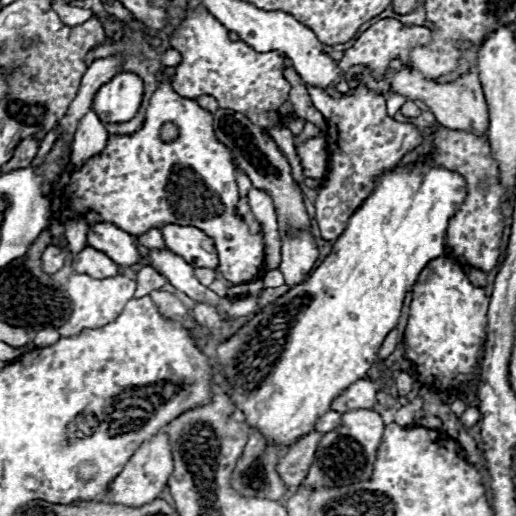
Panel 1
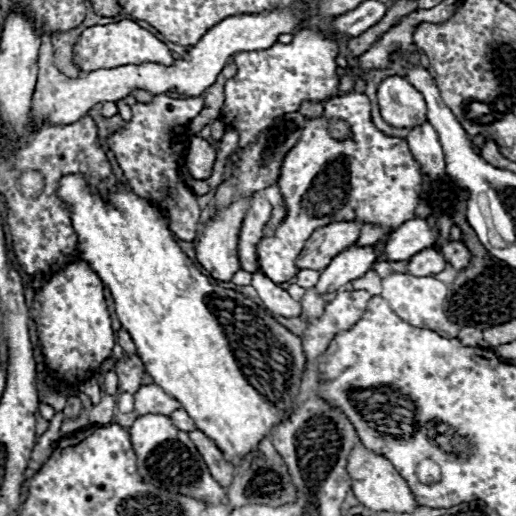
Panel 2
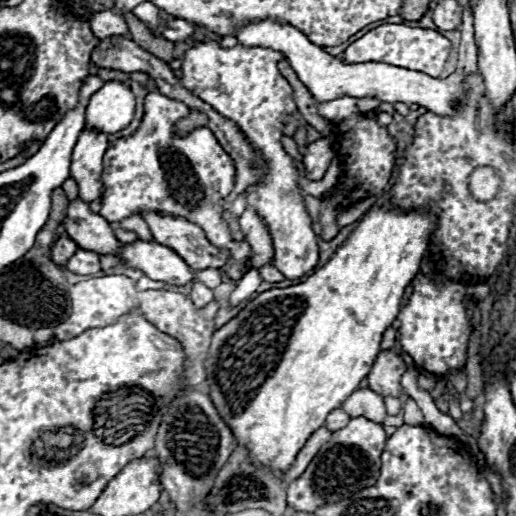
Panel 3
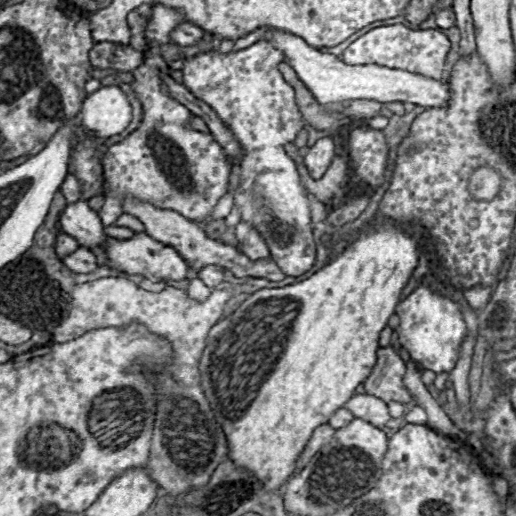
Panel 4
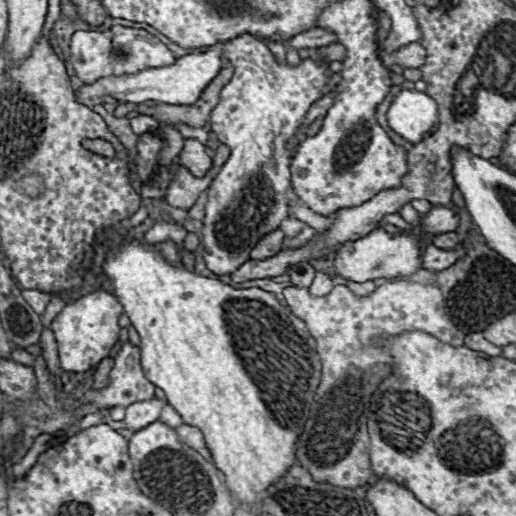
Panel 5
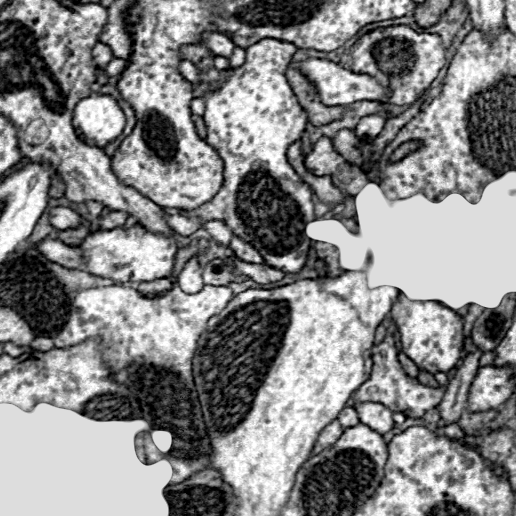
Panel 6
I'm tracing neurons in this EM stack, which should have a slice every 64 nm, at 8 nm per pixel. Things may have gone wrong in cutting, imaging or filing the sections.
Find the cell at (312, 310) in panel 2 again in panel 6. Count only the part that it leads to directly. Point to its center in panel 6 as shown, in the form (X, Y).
(191, 280)

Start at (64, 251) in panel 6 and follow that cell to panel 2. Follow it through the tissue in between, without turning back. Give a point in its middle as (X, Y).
(428, 262)

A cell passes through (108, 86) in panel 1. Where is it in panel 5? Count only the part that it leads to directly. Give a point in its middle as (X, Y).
(411, 115)

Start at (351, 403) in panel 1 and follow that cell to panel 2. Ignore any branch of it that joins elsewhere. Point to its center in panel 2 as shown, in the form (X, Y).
(151, 400)

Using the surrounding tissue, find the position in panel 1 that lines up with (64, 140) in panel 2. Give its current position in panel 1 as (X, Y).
(451, 140)

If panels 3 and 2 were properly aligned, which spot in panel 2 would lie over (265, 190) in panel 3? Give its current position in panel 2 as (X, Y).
(250, 190)

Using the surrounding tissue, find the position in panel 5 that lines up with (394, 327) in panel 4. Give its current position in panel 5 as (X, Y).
(121, 327)

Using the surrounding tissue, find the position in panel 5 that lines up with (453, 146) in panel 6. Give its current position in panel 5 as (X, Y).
(62, 146)

